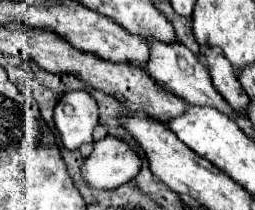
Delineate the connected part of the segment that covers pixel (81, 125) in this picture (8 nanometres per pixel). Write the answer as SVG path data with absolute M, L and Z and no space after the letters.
M86 90L64 94L54 110L54 122L68 150L92 142L92 130L98 122L98 104Z

